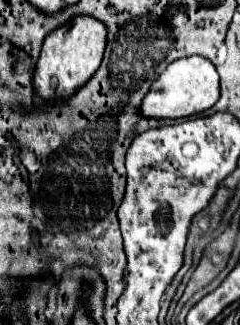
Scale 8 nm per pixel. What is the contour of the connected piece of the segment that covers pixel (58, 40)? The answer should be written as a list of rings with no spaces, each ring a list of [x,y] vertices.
[[[76,16],[72,22],[56,28],[48,38],[44,38],[42,54],[34,72],[34,88],[36,96],[42,100],[58,100],[74,94],[78,86],[82,86],[100,66],[104,48],[106,48],[106,26],[104,22],[92,16]]]

